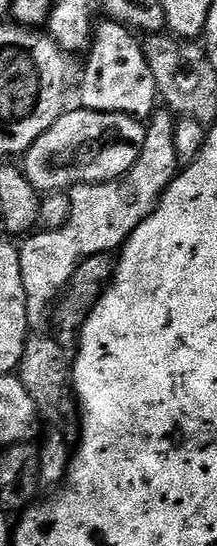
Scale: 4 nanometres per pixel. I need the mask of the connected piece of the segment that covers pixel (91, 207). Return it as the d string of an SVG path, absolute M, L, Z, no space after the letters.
M158 110L152 117L152 123L146 133L144 150L140 158L136 158L132 170L125 172L118 180L109 180L103 184L77 184L75 188L69 189L68 222L59 228L35 231L21 241L23 244L18 248L18 257L31 329L44 327L46 320L48 324L52 309L70 287L82 261L92 254L117 253L132 230L136 230L136 226L154 212L164 190L178 175L176 117L169 110Z

